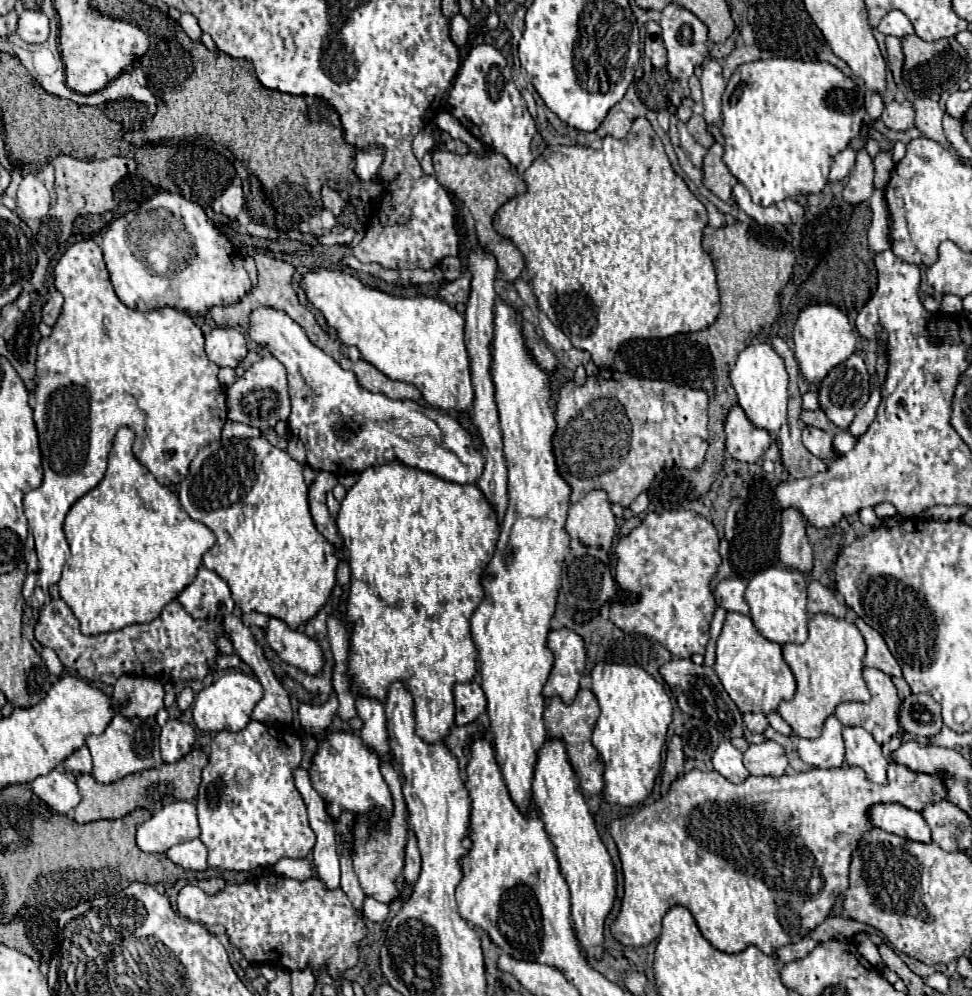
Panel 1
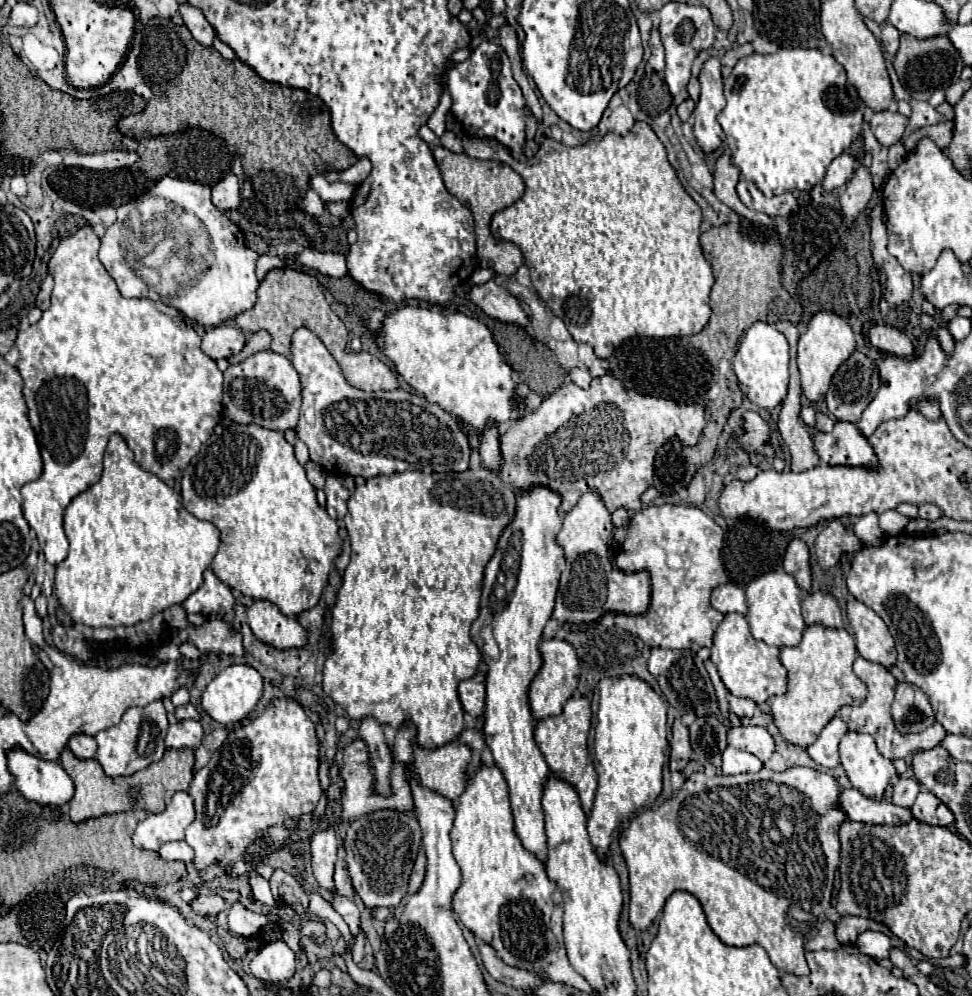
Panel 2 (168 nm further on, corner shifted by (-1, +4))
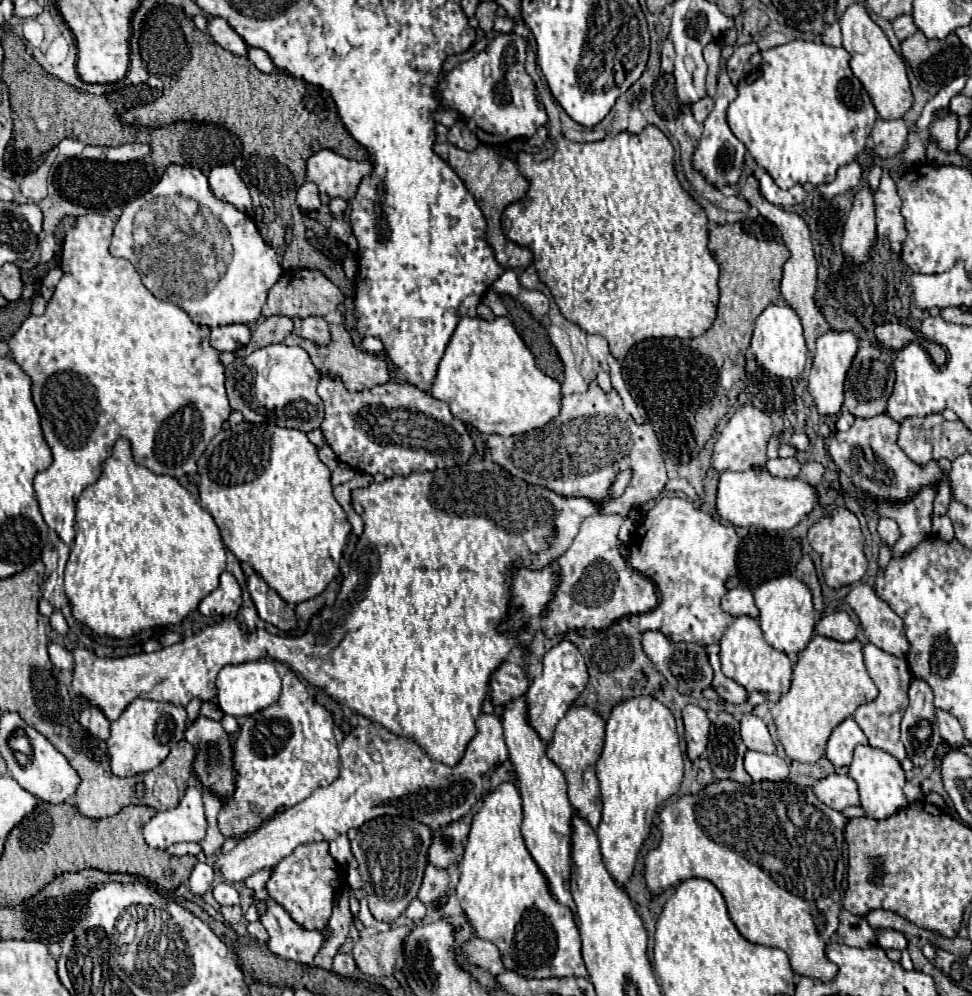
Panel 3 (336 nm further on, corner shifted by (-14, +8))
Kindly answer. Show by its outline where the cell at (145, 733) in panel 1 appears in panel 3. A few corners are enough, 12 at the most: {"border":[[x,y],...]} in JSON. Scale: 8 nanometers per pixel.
{"border":[[135,699],[111,723],[113,775],[151,771],[185,737],[181,705]]}

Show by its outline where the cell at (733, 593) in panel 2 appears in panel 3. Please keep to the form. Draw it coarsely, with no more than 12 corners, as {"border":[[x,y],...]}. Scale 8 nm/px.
{"border":[[745,587],[727,591],[721,599],[725,613],[757,617],[753,593]]}

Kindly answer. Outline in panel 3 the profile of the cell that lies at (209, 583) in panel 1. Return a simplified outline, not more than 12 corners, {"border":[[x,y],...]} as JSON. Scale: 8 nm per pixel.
{"border":[[229,571],[201,601],[205,617],[233,617],[241,587]]}

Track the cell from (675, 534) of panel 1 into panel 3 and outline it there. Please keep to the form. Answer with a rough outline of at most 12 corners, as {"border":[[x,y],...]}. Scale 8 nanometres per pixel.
{"border":[[659,499],[629,563],[657,591],[633,627],[719,643],[739,535]]}

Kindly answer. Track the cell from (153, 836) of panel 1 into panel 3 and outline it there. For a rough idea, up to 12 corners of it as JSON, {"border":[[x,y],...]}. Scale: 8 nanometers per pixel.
{"border":[[195,777],[179,805],[143,827],[149,847],[205,837],[201,785]]}

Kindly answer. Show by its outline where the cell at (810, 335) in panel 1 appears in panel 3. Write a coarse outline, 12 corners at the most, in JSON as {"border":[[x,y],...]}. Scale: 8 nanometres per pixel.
{"border":[[857,337],[817,339],[807,391],[819,415],[837,415]]}

